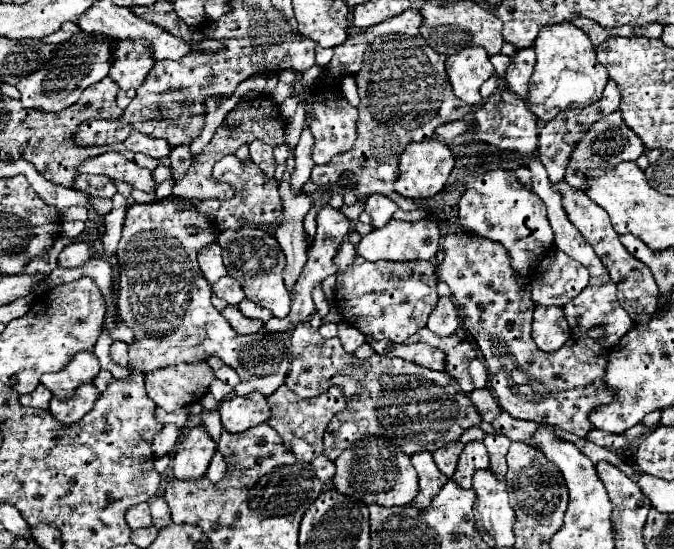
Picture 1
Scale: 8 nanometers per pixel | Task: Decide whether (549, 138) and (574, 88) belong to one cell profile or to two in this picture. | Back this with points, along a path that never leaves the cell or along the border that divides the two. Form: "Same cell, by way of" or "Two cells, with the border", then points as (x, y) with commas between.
Two cells, with the border (542, 124), (553, 121), (554, 117), (557, 117), (558, 113), (561, 113), (564, 109), (587, 107), (590, 103), (599, 101), (602, 98), (609, 78)

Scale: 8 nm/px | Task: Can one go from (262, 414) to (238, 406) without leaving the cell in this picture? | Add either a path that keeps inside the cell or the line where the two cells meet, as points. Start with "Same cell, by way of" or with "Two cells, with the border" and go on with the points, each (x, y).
Same cell, by way of (249, 414)

